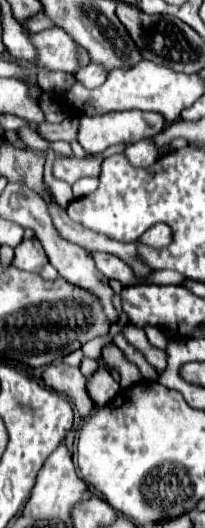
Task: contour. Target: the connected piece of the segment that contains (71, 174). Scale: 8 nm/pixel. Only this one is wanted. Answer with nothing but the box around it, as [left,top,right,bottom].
[53,155,103,185]

